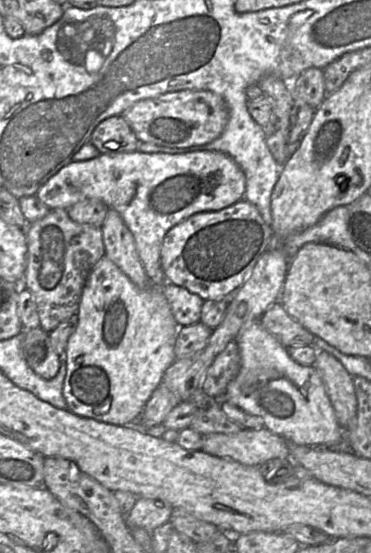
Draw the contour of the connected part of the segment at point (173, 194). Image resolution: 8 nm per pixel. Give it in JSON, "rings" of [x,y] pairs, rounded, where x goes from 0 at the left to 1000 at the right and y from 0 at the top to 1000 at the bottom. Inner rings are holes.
{"rings":[[[375,271],[315,280],[272,278],[226,291],[194,291],[167,302],[102,344],[102,360],[135,380],[186,378],[199,369],[256,358],[272,362],[294,378],[313,380],[356,420],[375,465],[410,510],[439,515],[431,456],[447,421],[474,405],[507,392],[553,382],[590,382],[658,358],[663,320],[647,300],[612,278],[593,273],[523,273],[488,278],[391,277]]]}

